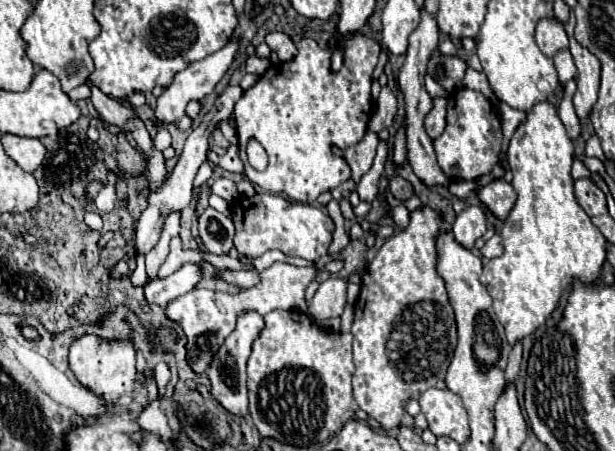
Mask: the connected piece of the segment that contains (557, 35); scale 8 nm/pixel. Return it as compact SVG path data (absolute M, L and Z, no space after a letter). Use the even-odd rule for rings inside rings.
M539 19L535 25L535 41L539 45L539 49L547 55L553 57L557 51L565 49L569 45L567 33L563 29L563 23L557 19Z

